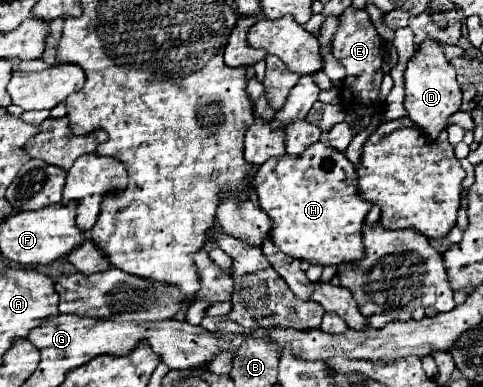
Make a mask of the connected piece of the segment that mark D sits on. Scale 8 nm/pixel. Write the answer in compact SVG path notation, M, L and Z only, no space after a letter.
M422 42L422 46L408 60L404 82L406 82L404 108L408 112L408 118L416 126L420 126L430 140L436 140L438 134L446 128L448 116L458 112L462 102L462 92L460 84L456 82L456 72L450 66L450 62L444 58L442 46L438 42Z

